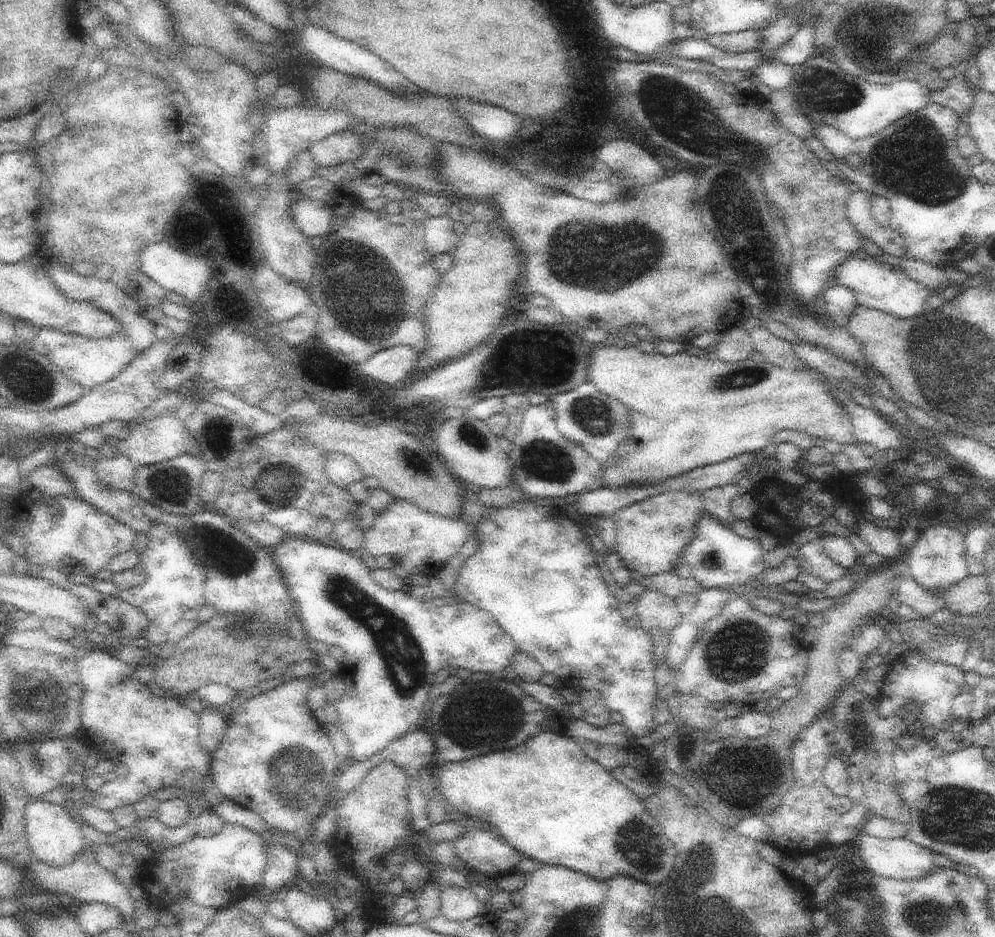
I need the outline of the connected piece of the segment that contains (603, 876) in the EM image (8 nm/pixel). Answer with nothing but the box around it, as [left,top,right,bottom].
[433,731,676,888]

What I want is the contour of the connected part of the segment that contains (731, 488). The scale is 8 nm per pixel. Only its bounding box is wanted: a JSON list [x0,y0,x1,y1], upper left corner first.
[700,483,744,525]

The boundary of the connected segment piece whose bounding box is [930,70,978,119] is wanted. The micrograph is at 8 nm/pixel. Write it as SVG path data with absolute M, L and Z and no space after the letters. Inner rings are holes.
M957 70L952 80L941 89L931 91L930 97L932 102L955 110L961 119L966 116L978 92L978 87L970 86L970 81L973 80L968 80L966 76L966 71Z

